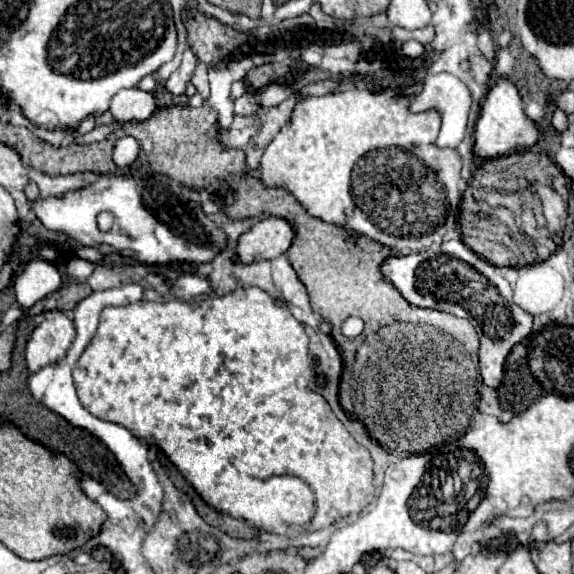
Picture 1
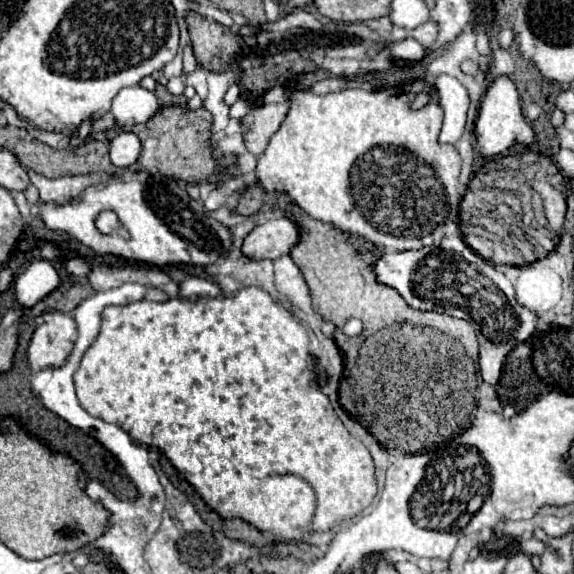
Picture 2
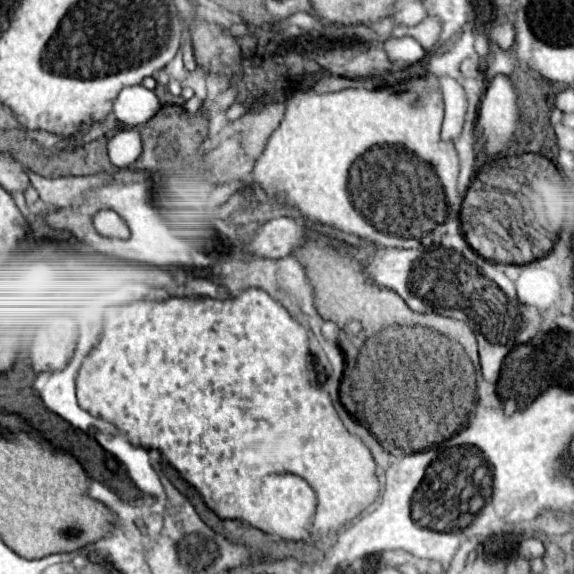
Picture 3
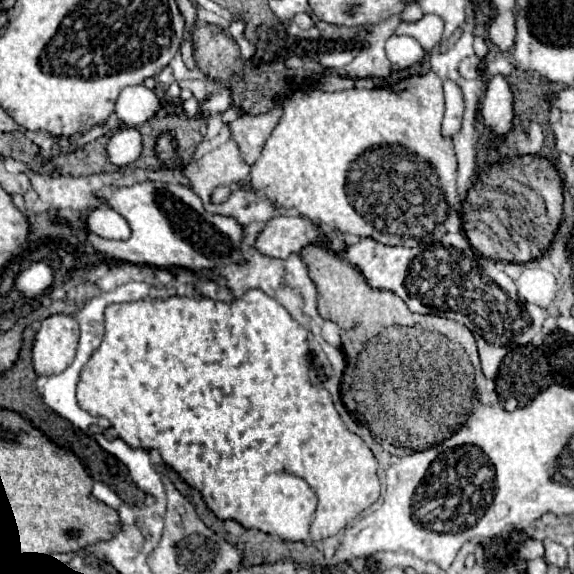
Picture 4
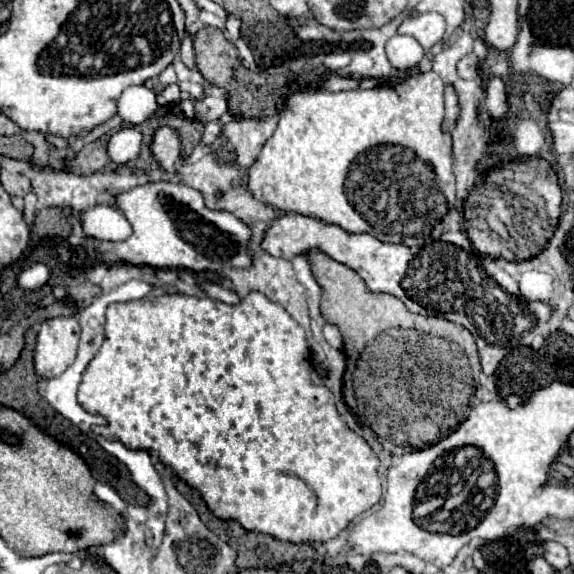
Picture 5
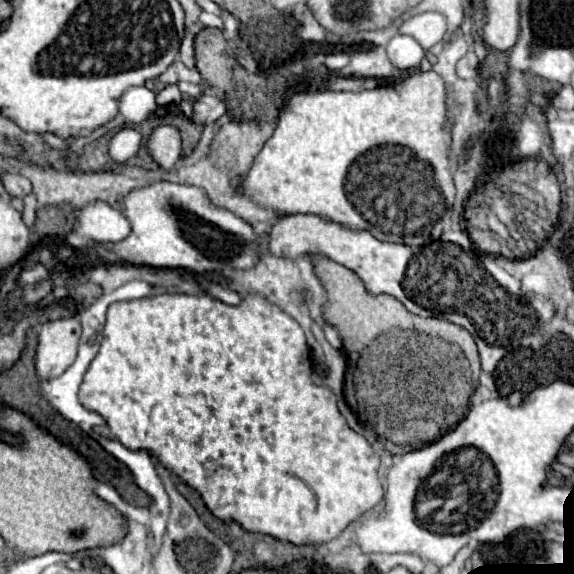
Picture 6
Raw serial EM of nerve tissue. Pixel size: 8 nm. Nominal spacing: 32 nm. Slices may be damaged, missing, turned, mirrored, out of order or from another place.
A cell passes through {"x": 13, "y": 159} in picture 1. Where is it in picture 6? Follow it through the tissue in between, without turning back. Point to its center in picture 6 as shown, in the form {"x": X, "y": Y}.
{"x": 20, "y": 187}

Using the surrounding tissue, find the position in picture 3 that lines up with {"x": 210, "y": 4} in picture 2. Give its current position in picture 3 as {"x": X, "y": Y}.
{"x": 210, "y": 4}

